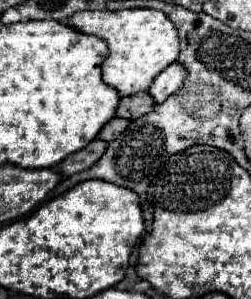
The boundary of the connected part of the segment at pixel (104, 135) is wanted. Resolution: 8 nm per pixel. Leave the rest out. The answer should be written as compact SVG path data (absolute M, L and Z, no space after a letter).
M113 117L101 131L99 131L99 139L101 141L113 141L119 133L123 133L123 129L127 129L127 125L129 125L129 121L127 119L119 119L119 117Z

